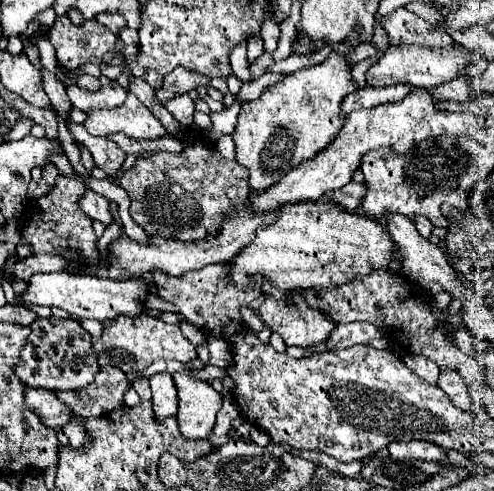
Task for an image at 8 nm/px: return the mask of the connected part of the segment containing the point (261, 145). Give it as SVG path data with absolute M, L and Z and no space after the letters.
M352 33L324 63L290 73L268 87L260 99L242 103L232 137L236 143L236 161L248 169L248 185L252 191L260 193L276 185L282 175L322 151L340 131L344 125L340 101L354 91L350 65L344 63L344 53L356 45L356 33Z

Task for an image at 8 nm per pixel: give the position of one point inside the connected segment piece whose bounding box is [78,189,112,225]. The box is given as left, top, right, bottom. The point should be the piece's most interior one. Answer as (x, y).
(92, 204)

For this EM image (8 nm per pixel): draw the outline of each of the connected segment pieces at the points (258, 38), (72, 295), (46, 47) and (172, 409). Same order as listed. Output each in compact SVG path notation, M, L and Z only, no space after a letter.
M256 33L256 35L250 35L248 39L248 59L254 61L258 55L264 53L264 41L262 41L262 35Z
M38 273L30 277L26 283L24 293L16 293L16 305L32 307L32 305L46 305L46 307L60 307L70 315L84 317L84 319L112 319L118 315L136 317L142 313L142 301L148 295L148 287L142 279L134 281L106 281L102 277L90 275L72 275L72 273Z
M36 39L36 45L38 45L38 51L40 51L40 63L42 63L42 69L48 69L52 73L56 73L56 55L54 55L54 47L48 43L48 39Z
M156 373L150 377L152 387L152 411L158 421L174 417L178 411L176 385L170 373Z

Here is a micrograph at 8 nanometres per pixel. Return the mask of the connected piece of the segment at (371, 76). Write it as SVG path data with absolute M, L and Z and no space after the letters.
M418 45L410 47L390 47L378 63L374 63L366 71L366 85L368 87L378 87L378 85L398 85L398 81L406 81L414 87L438 87L446 81L456 79L458 71L462 71L468 63L472 63L472 51L468 51L462 45L450 47L450 49L424 49Z

